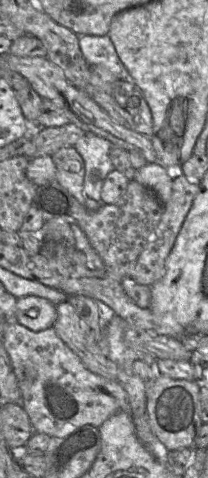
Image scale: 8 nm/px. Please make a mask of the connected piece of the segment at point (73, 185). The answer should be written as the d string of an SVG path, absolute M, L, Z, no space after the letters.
M74 146L59 149L52 155L57 181L81 204L85 205L84 194L85 164Z

